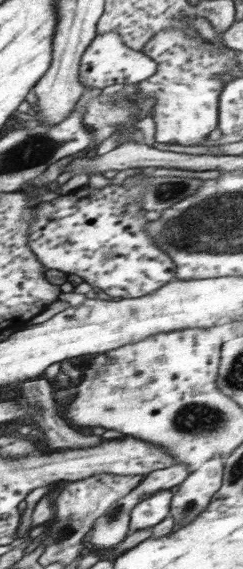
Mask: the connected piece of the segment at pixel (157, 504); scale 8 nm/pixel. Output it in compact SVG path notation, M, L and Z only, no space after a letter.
M162 489L144 497L144 501L140 501L132 511L131 533L161 524L170 515L173 497L171 489Z

